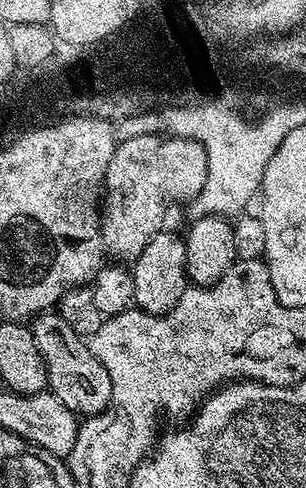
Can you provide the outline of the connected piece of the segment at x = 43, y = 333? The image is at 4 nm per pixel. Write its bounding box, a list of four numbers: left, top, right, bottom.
[29,313,101,417]

